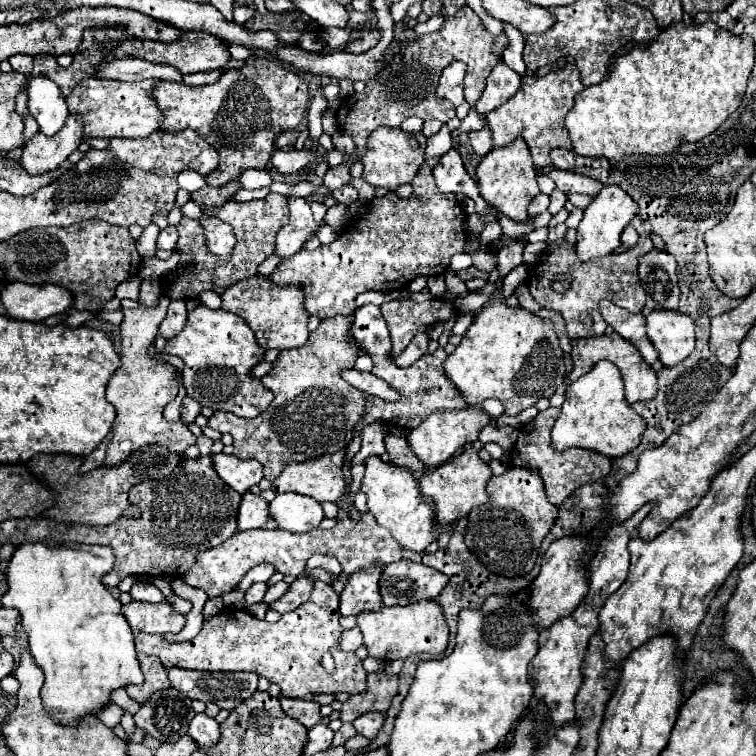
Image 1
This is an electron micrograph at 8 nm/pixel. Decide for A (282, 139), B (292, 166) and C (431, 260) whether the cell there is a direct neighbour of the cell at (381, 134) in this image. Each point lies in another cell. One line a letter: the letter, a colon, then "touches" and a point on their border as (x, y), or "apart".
A: apart
B: apart
C: touches (417, 173)

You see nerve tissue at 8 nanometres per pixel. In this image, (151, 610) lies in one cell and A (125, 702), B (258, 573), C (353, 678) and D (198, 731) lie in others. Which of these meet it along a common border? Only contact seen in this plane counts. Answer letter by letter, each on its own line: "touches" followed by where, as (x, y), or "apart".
A: apart
B: apart
C: touches (148, 633)
D: apart

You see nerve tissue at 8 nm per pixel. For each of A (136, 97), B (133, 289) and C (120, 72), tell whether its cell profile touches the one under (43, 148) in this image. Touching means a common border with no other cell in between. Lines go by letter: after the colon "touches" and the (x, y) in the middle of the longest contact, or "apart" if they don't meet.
A: touches (82, 120)
B: apart
C: apart

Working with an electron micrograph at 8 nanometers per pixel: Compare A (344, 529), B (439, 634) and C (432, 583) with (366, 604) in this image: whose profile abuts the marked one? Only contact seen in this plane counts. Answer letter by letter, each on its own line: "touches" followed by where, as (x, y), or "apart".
A: touches (358, 570)
B: touches (370, 611)
C: touches (379, 590)

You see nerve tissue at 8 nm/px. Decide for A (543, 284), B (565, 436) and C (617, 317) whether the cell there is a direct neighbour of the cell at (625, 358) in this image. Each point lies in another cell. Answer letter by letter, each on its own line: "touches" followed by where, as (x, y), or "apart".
A: touches (588, 337)
B: touches (617, 369)
C: touches (634, 346)

